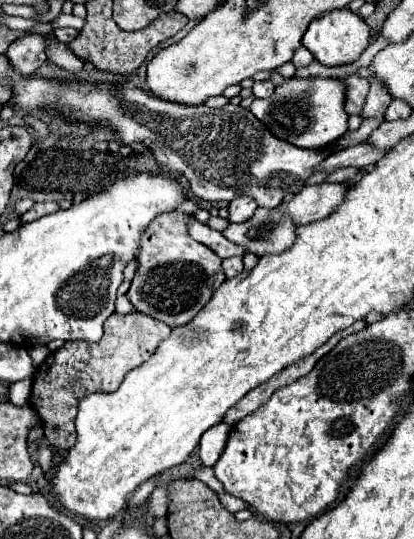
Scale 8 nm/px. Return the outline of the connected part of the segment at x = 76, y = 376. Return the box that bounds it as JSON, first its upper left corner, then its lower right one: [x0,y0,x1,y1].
[30,311,170,449]

